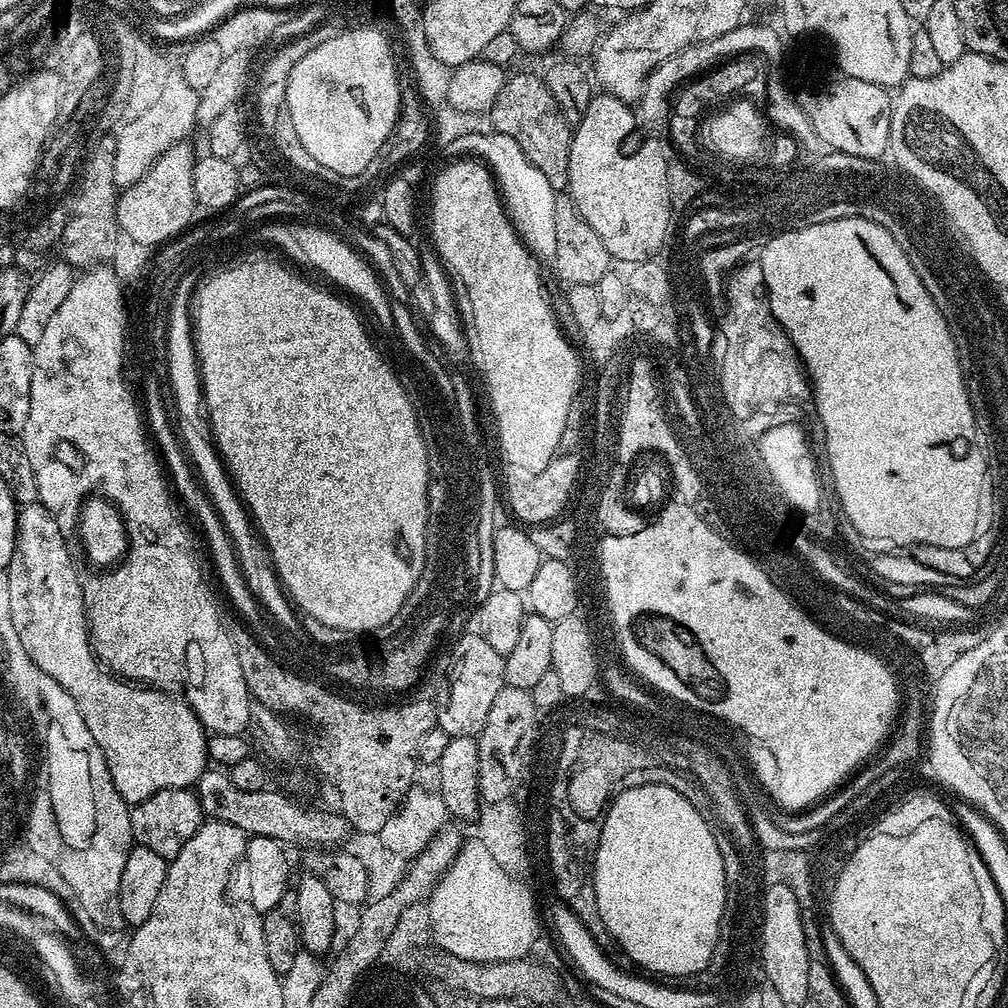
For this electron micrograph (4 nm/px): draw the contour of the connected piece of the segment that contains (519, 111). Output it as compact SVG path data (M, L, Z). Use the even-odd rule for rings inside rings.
M520 72L517 76L509 75L498 98L494 98L488 109L486 119L492 123L489 124L491 131L506 134L506 138L514 138L514 142L518 142L522 154L526 154L526 158L530 158L530 162L534 162L534 166L542 170L546 182L550 182L552 188L567 189L574 128L566 122L566 118L562 118L558 102L554 102L550 90L546 90L539 75L531 76L528 72Z

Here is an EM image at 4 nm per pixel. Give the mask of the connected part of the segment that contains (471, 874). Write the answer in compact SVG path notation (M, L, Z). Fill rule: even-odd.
M476 842L463 845L456 860L427 898L426 906L432 910L428 923L436 924L449 957L472 963L500 963L529 955L528 946L536 935L531 901L520 888L516 888L516 884L508 884L508 876L492 864L492 856L488 856ZM489 887L496 891L486 891Z

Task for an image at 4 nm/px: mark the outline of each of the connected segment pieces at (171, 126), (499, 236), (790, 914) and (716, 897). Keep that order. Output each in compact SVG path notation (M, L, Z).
M173 80L167 87L165 96L160 100L157 108L152 109L148 116L136 124L128 126L121 136L119 153L117 157L117 172L119 180L133 184L135 180L140 180L148 173L150 166L168 148L173 148L176 144L185 139L184 135L191 130L192 124L197 123L198 102L200 93L197 89L191 88L185 80Z
M464 158L457 164L448 164L436 176L432 184L432 236L436 239L435 251L439 258L449 269L456 271L458 279L464 283L464 290L468 294L468 304L472 307L472 333L466 336L466 351L472 355L472 364L484 375L484 384L488 387L488 400L492 403L490 414L499 418L501 431L504 437L504 449L510 462L521 465L525 471L531 468L545 468L544 460L552 456L553 448L556 448L556 436L560 436L560 428L564 428L564 408L568 408L568 400L572 400L572 388L576 388L576 371L571 366L566 366L566 357L569 350L574 347L573 341L564 337L565 329L562 327L554 307L553 301L548 301L548 292L544 289L544 280L540 277L540 268L537 257L529 252L520 235L516 233L516 227L504 207L500 189L496 187L495 179L487 167L479 159Z
M772 888L767 898L767 922L764 933L764 956L768 972L784 999L796 1004L797 1001L809 1001L808 983L810 982L810 962L807 954L806 934L804 933L805 913L796 910L797 902L792 899L786 888Z
M643 785L641 788L626 789L608 804L603 814L600 845L596 851L596 901L598 910L602 910L602 922L606 922L606 930L615 938L617 944L624 949L625 954L632 959L633 965L641 969L656 968L676 975L685 974L689 969L696 969L708 958L712 951L716 936L716 924L723 904L723 872L721 867L725 862L725 853L720 853L720 844L716 841L713 825L680 793L676 793L666 785Z

